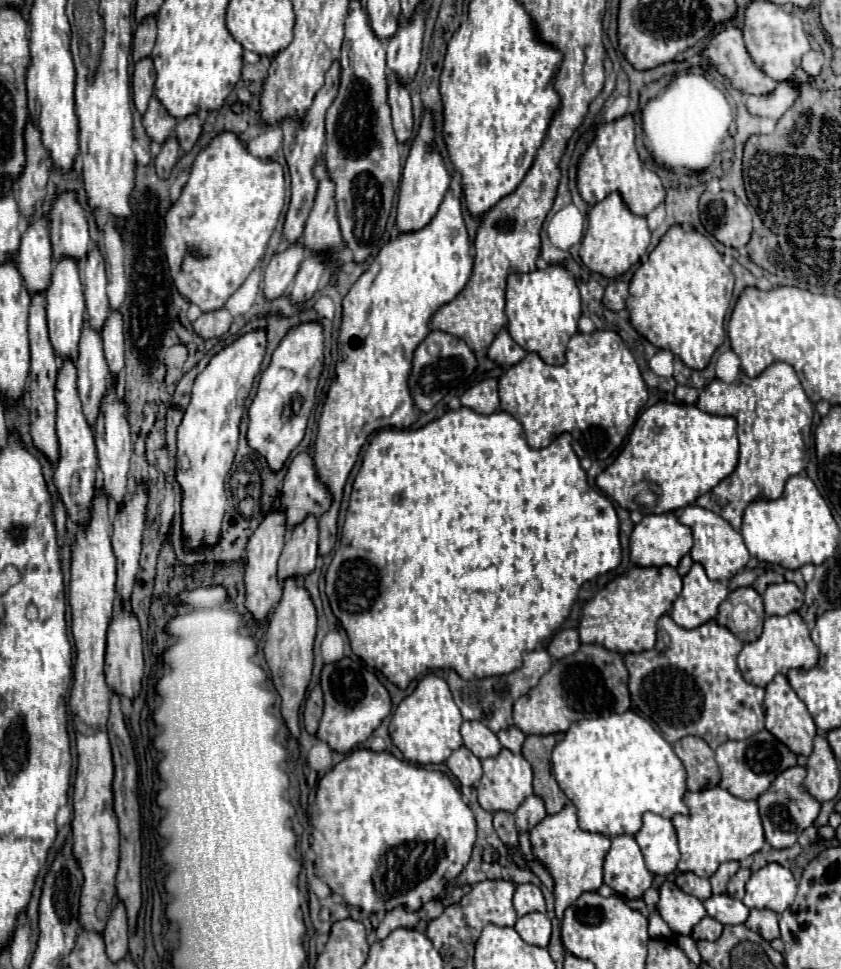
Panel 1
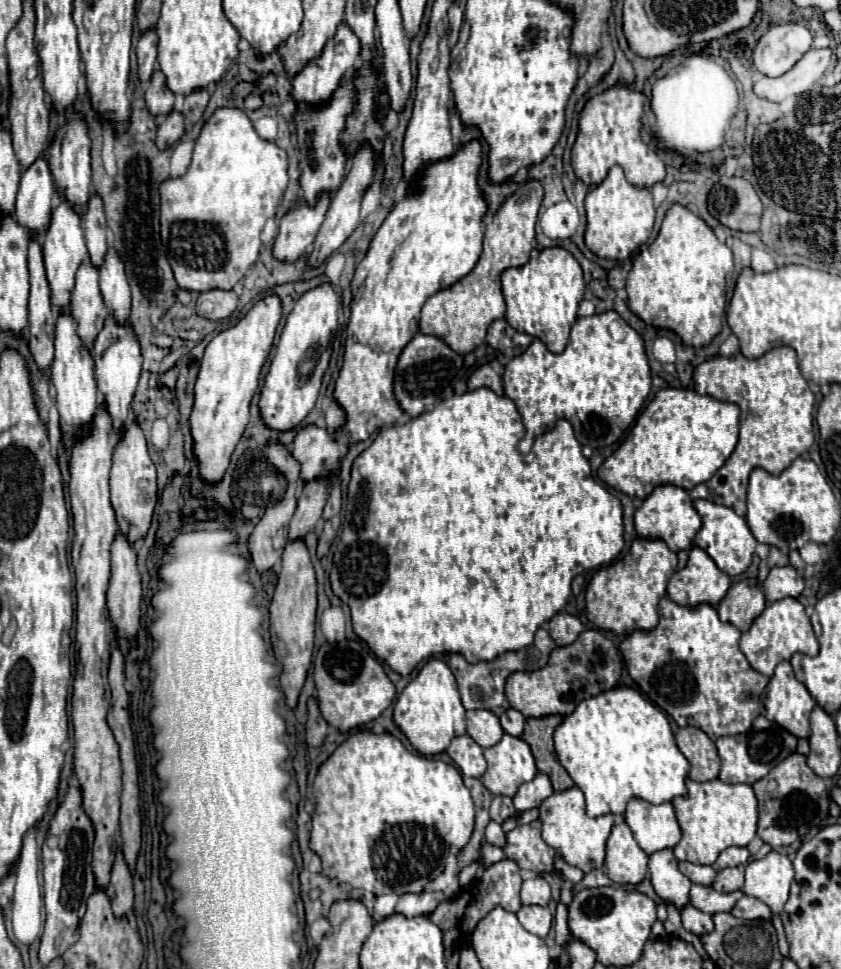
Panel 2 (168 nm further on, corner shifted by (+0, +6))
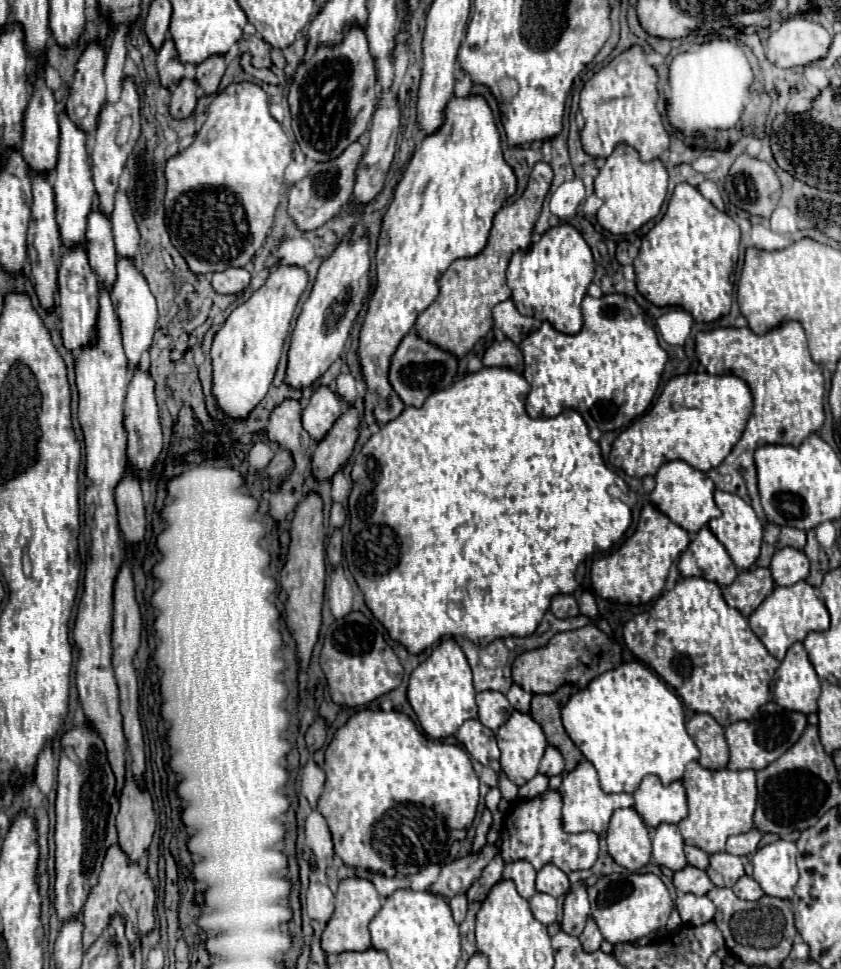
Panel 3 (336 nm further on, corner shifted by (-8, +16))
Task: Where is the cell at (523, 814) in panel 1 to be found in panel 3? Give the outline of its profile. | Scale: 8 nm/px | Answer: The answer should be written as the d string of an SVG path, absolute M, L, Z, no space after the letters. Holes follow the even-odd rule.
M548 746L546 752L544 752L544 758L538 766L538 772L552 778L552 776L558 776L564 772L564 760L560 756L560 752L554 748L554 746Z

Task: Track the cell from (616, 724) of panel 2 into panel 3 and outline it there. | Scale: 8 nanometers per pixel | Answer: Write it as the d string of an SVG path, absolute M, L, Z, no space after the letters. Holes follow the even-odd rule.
M624 662L594 678L584 690L576 692L562 708L562 722L570 740L578 746L588 762L594 764L600 786L606 794L628 792L632 794L644 776L654 774L662 784L682 780L688 762L698 760L700 752L684 726L684 706L680 698L642 662Z

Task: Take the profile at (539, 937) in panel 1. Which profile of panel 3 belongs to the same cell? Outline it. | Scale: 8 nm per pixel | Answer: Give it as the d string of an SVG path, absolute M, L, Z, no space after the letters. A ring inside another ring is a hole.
M536 892L528 902L530 902L530 908L532 908L534 918L540 920L544 926L556 922L556 910L558 910L556 898L552 898L550 894Z

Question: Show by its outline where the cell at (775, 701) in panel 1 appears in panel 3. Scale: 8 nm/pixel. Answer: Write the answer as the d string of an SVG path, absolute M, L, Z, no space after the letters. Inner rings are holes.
M800 642L788 648L773 682L772 696L778 706L806 716L818 710L816 700L820 696L820 680Z

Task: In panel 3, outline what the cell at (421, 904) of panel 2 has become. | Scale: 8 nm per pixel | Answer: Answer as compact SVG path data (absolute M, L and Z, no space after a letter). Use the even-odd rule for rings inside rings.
M484 846L480 854L468 854L460 860L442 866L438 880L432 886L428 886L428 892L440 894L444 898L464 894L472 886L472 882L480 876L480 872L486 868L486 864L494 858L494 854L496 854L494 846Z

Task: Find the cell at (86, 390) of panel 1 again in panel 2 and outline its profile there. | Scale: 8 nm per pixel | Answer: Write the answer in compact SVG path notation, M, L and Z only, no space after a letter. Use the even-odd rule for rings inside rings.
M86 260L76 272L76 286L72 290L72 314L78 320L78 334L90 350L94 346L98 330L108 316L98 278L98 268L90 260Z

